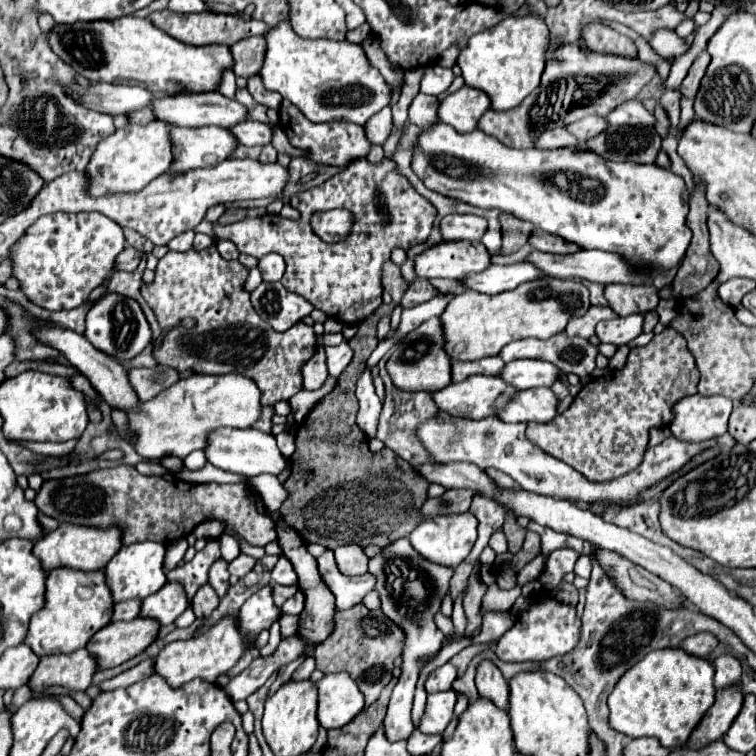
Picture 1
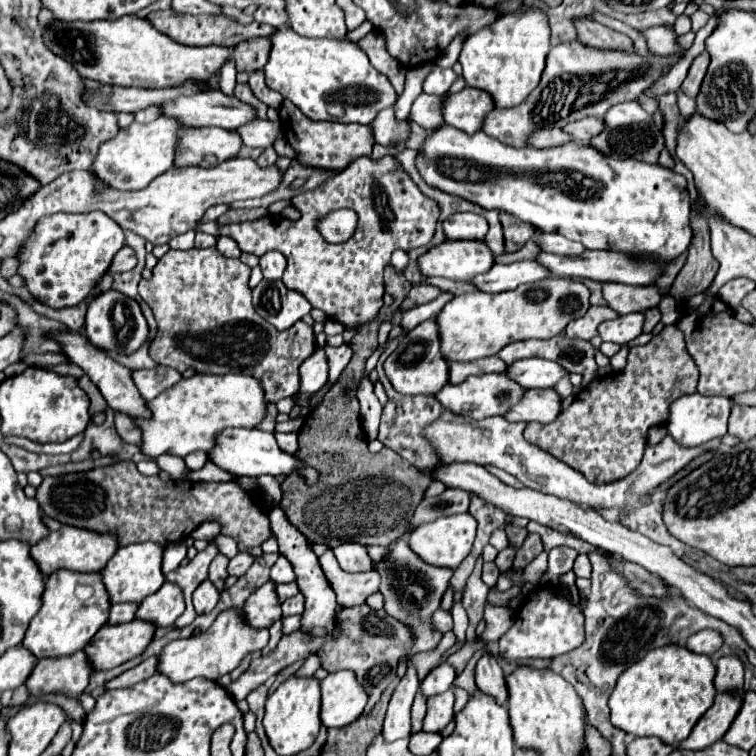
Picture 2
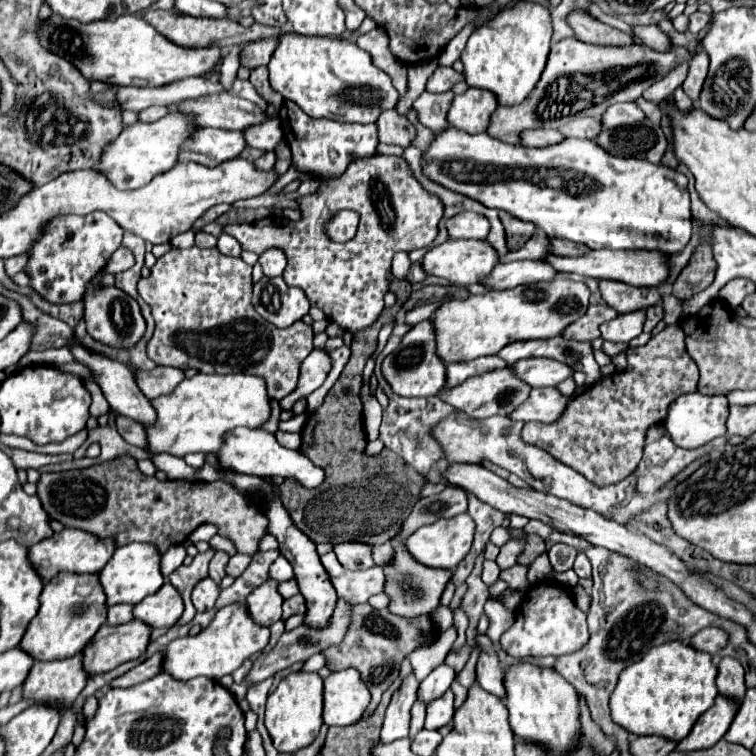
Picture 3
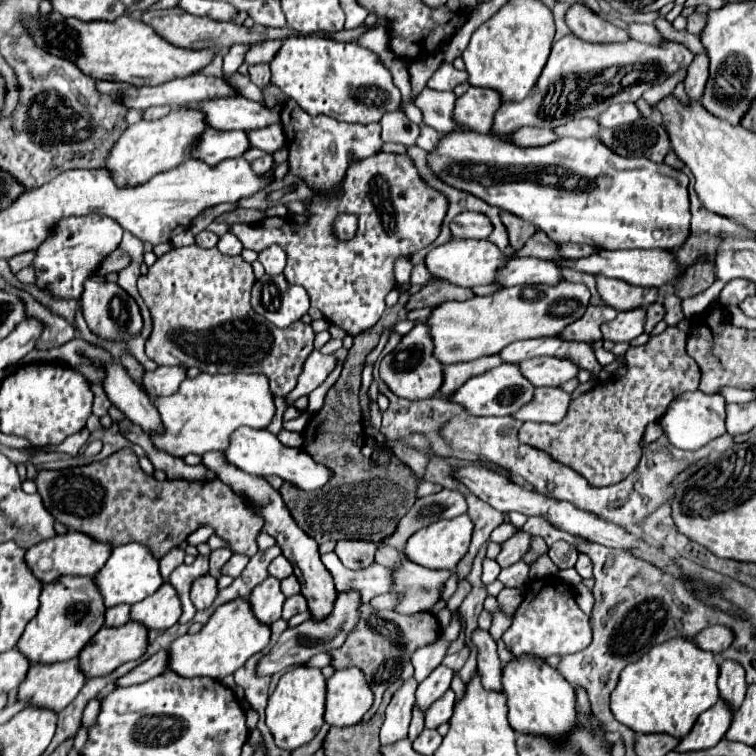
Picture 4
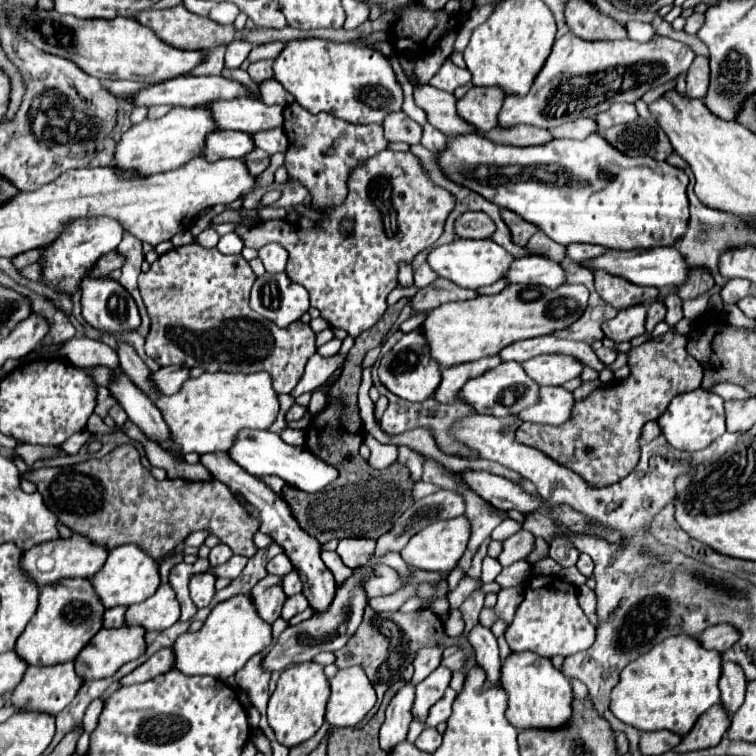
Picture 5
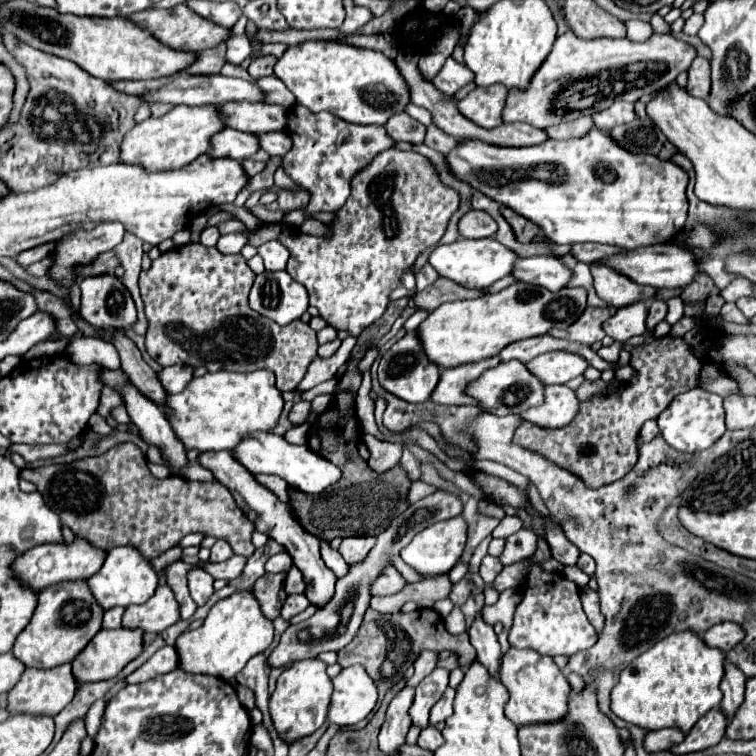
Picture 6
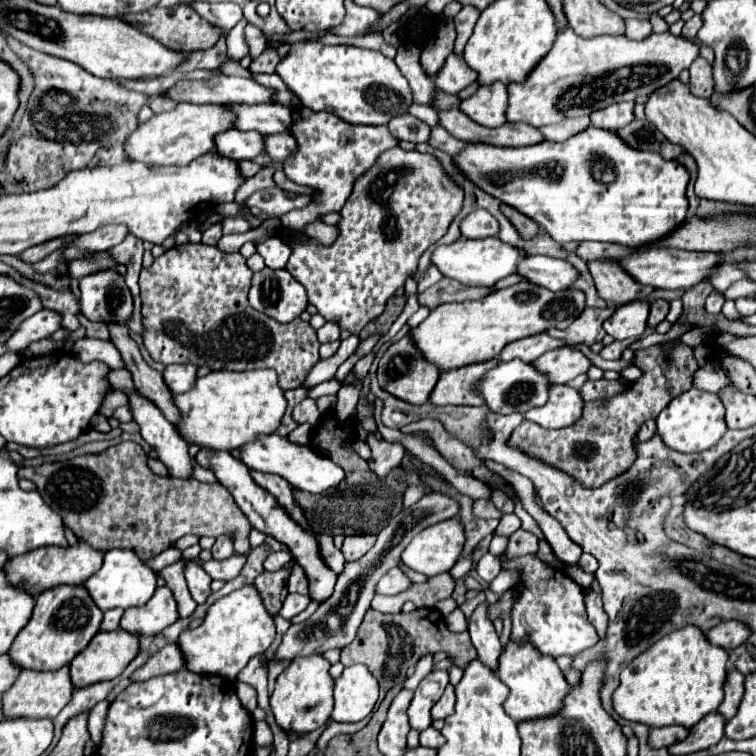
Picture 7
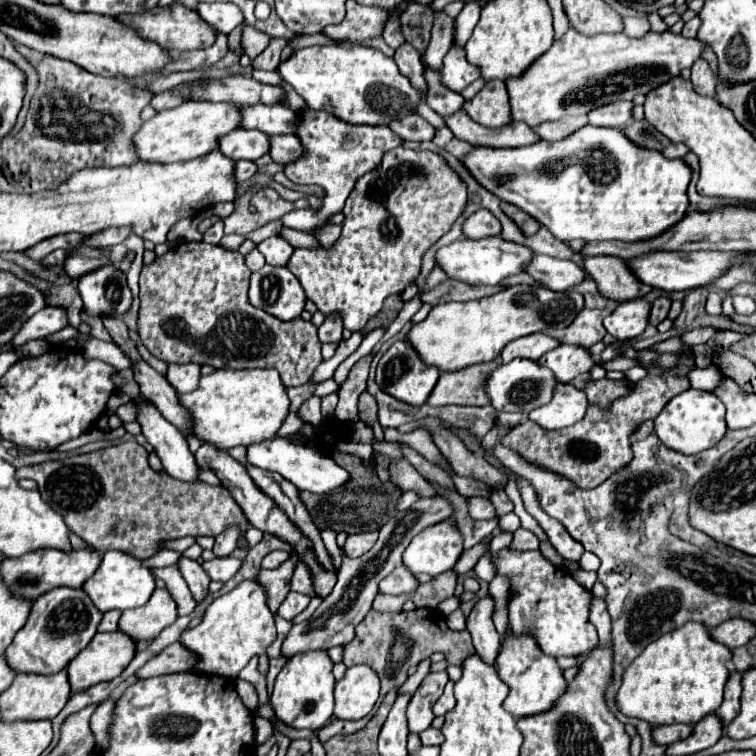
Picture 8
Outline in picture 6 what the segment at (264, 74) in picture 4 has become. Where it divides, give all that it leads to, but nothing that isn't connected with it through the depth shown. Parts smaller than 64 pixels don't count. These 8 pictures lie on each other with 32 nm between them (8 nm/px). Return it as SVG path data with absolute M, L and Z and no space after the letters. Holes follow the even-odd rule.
M256 58L256 60L252 60L252 64L248 66L248 72L250 72L250 76L252 76L254 80L258 80L258 78L262 78L262 76L272 76L272 74L274 74L274 72L272 72L274 62L276 62L276 58Z

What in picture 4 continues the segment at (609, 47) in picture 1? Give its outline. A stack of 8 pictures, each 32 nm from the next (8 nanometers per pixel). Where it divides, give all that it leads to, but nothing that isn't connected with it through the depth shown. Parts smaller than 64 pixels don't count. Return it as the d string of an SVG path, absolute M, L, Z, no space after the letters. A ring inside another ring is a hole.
M574 4L568 10L566 24L574 32L574 36L578 36L584 42L608 44L608 42L628 42L630 40L626 30L602 20L584 4Z

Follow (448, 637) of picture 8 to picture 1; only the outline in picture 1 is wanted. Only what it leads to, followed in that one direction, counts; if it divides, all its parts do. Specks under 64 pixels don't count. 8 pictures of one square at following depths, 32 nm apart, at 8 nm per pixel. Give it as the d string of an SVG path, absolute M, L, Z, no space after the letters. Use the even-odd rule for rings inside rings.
M352 606L350 610L336 612L334 632L326 642L314 650L316 668L324 674L348 672L366 698L366 706L378 700L382 688L392 680L394 660L402 650L402 632L380 610L368 610L366 606Z

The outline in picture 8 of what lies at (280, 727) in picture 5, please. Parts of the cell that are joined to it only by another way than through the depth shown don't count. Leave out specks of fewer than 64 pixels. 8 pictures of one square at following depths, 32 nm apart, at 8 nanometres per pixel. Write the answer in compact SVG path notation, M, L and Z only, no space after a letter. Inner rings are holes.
M316 650L314 654L298 654L298 658L290 658L288 664L282 668L282 672L276 678L274 692L270 696L270 704L274 708L276 718L292 726L296 730L318 730L322 728L330 718L334 710L334 676L332 676L332 660L326 656L324 650Z

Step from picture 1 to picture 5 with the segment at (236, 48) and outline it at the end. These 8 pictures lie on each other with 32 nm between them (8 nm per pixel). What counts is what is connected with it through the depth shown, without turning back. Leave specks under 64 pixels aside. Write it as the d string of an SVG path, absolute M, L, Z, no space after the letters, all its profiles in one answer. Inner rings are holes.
M268 42L268 44L260 44L254 46L252 52L248 54L250 62L258 62L258 60L274 60L278 56L278 50L282 50L282 42Z

